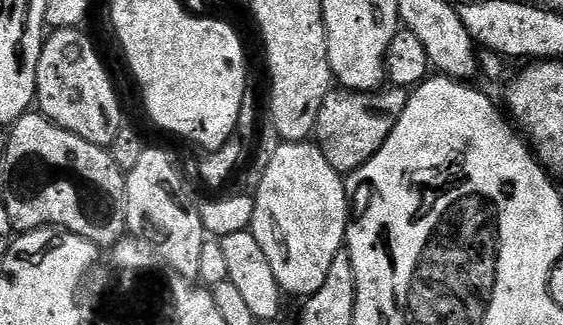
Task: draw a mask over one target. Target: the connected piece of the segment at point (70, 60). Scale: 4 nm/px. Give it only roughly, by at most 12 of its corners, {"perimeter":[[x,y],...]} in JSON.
{"perimeter":[[79,27],[44,40],[37,109],[109,147],[124,128],[115,85]]}

